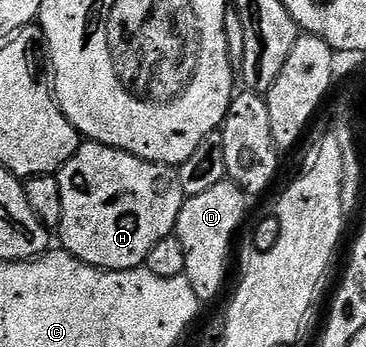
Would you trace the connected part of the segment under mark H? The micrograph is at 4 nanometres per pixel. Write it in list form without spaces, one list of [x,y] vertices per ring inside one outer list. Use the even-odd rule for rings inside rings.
[[[94,142],[80,143],[73,158],[59,169],[57,179],[61,186],[61,222],[57,236],[63,239],[62,247],[83,263],[105,268],[108,272],[127,272],[130,268],[144,267],[149,250],[153,250],[161,238],[174,233],[185,199],[178,171],[172,165],[154,164]]]

